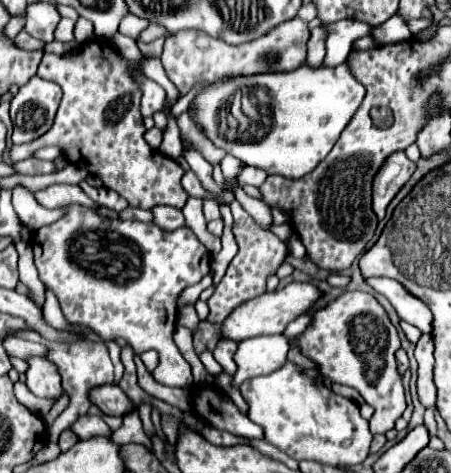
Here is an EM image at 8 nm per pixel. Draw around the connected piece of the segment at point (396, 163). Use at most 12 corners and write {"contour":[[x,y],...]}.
{"contour":[[404,151],[388,157],[372,185],[372,209],[388,203],[416,171]]}

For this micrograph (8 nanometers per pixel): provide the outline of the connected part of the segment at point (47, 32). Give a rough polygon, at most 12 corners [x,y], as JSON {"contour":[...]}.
{"contour":[[48,1],[28,5],[24,29],[52,43],[58,9]]}

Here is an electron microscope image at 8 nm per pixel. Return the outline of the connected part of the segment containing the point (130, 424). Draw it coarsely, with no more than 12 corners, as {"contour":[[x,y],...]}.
{"contour":[[137,407],[123,417],[111,438],[118,445],[137,443],[153,450]]}

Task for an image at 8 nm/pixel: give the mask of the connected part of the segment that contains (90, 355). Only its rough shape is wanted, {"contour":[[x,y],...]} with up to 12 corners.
{"contour":[[100,341],[42,343],[70,397],[48,439],[58,441],[92,401],[90,389],[114,383],[108,347]]}

